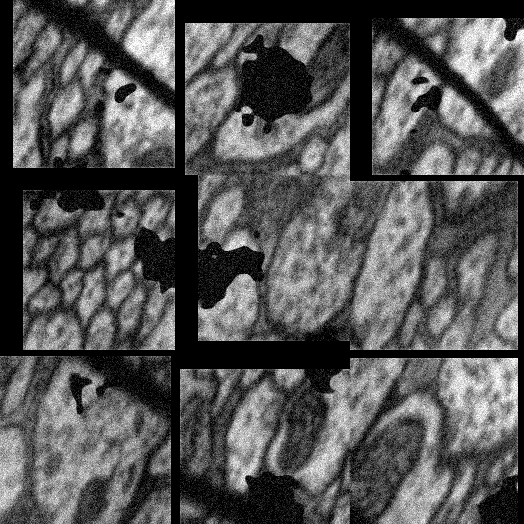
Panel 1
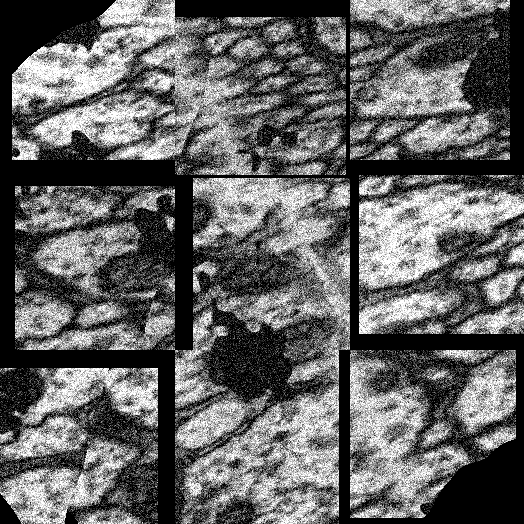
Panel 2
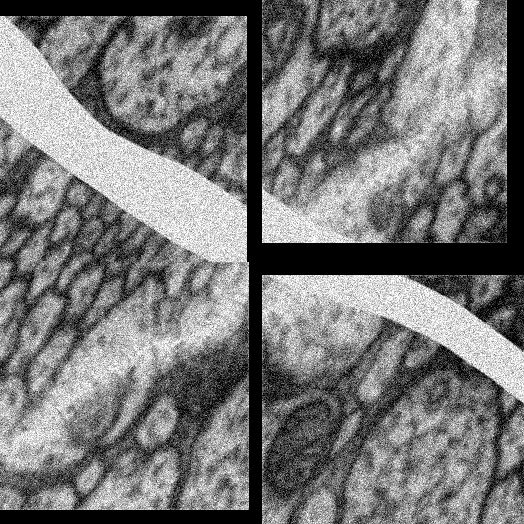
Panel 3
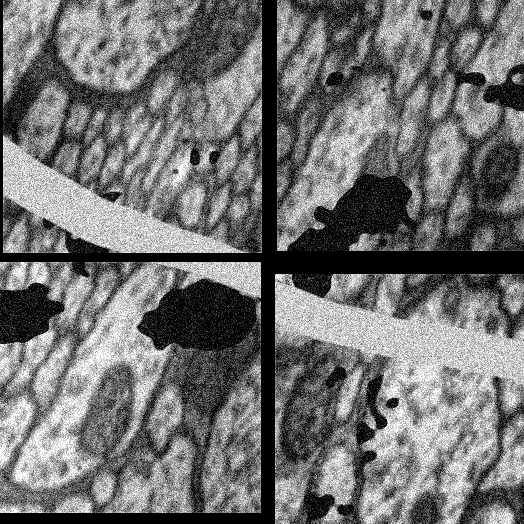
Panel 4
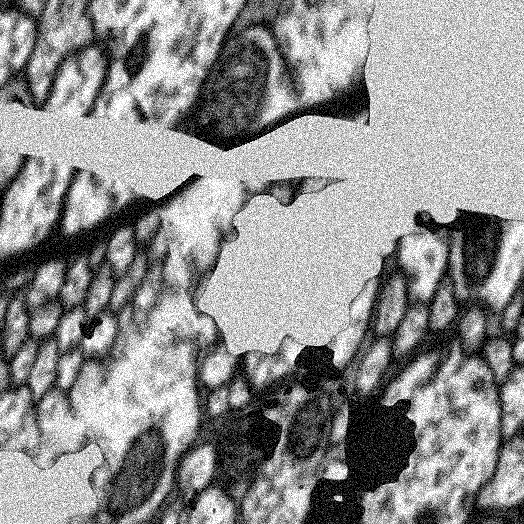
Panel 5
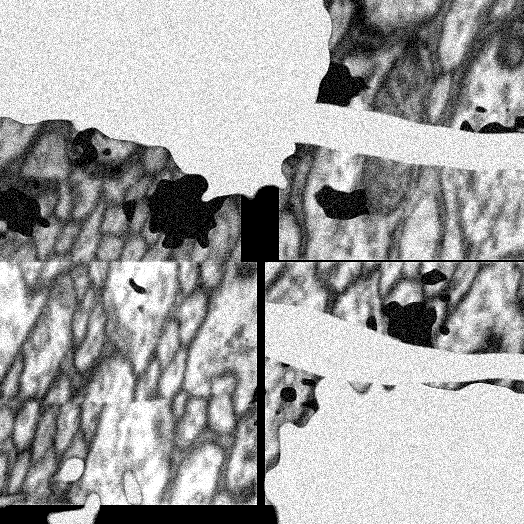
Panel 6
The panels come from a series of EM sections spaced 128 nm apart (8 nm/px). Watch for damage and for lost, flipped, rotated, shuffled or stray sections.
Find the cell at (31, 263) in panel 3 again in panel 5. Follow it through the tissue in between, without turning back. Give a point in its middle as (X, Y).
(21, 367)

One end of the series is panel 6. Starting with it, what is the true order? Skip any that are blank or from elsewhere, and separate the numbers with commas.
6, 2, 3, 4, 5, 1

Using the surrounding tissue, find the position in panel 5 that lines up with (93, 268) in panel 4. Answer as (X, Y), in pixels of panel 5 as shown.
(104, 344)

